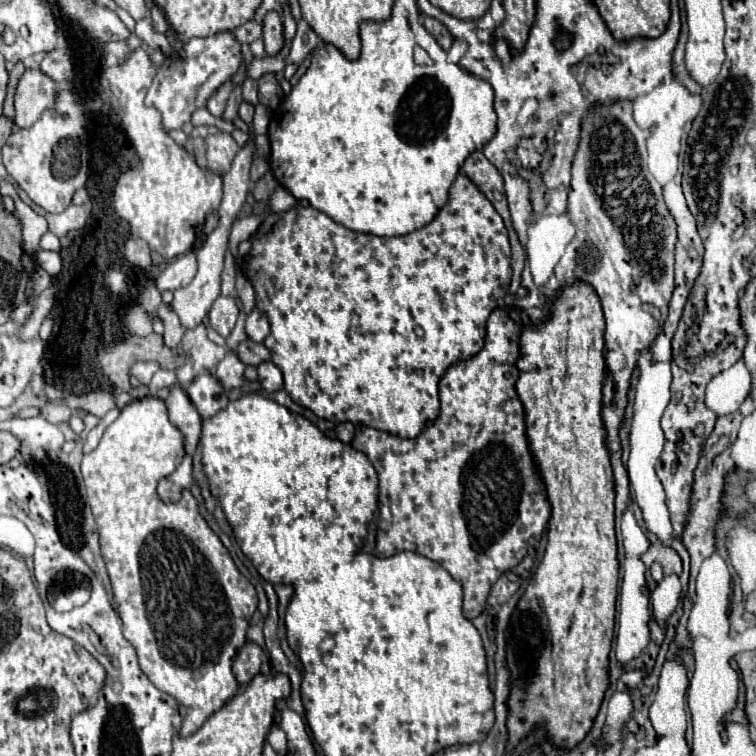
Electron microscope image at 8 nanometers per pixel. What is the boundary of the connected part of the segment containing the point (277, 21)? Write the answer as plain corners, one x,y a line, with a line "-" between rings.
269,13
263,21
263,41
265,41
265,49
267,55
275,57
283,45
285,45
285,37
283,37
283,21
279,13

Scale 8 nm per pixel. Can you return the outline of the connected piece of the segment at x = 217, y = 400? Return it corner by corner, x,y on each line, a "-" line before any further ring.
211,373
199,375
191,383
191,387
189,387
187,393
189,393
189,399
195,403
199,415
203,419
209,419
211,415
215,415
229,401
227,395
225,395
225,391
223,391
223,387
219,385
219,381

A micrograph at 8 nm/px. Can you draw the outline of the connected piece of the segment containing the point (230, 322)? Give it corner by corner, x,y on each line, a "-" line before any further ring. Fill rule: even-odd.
219,295
217,301
213,303
211,311
209,311
209,325
211,325
219,335
227,337
227,335
233,331
233,327
235,327
237,313
239,313
239,309
237,309
235,299

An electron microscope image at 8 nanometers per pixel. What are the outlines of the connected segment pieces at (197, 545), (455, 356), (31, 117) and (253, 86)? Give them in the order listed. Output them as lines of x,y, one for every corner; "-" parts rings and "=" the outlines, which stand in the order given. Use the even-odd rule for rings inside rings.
133,399
121,415
105,429
95,451
83,457
81,471
87,485
89,503
97,521
101,555
105,559
113,595
119,603
123,635
133,643
143,673
157,689
179,701
183,721
179,735
193,735
207,715
219,711
235,697
239,683
231,673
237,649
245,645
245,633
251,615
257,611
255,587
239,573
229,551
199,513
199,503
189,489
177,503
163,503
157,495
157,483
171,475
183,461
183,433
169,421
163,399
=
459,173
455,183
451,185
449,201
437,213
437,217
429,225
401,237
377,237
351,231
313,207
297,205
291,211
269,215
259,225
253,237
253,249
243,261
243,271
255,287
257,307
269,317
271,333
265,339
265,347
271,349
271,361
281,369
285,379
285,391
291,395
291,399
295,399
295,403
311,409
317,417
329,419
333,423
351,421
377,427
399,437
417,437
431,421
439,417
439,379
443,377
443,371
447,371
451,363
459,363
459,359
471,359
471,355
477,355
483,349
487,315
491,315
495,305
499,305
499,301
507,295
511,283
511,249
507,229
499,213
493,209
489,199
467,179
467,175
=
25,69
15,93
15,125
31,127
53,105
57,83
39,69
=
245,79
241,87
243,87
243,99
257,105
259,103
257,101
257,81
255,79

